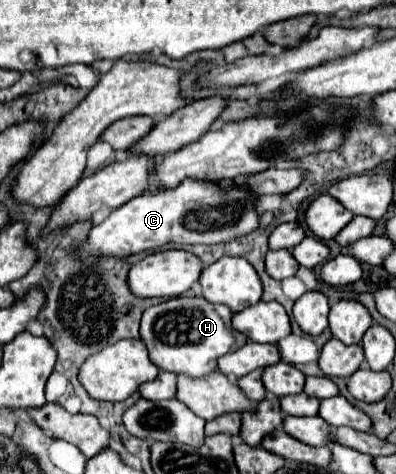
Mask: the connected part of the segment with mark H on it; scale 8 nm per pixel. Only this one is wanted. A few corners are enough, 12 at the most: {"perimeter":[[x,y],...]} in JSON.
{"perimeter":[[202,296],[142,314],[150,360],[208,376],[248,342],[232,310]]}

